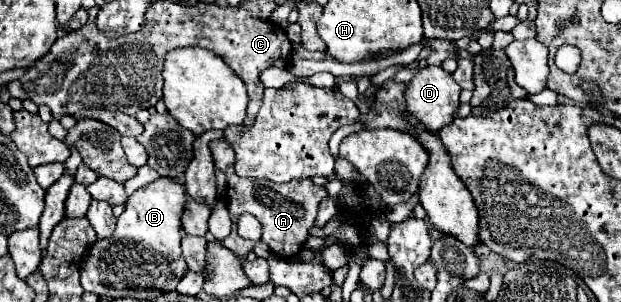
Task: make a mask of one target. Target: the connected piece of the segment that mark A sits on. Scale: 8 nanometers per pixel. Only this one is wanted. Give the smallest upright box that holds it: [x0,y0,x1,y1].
[209,139,329,261]

